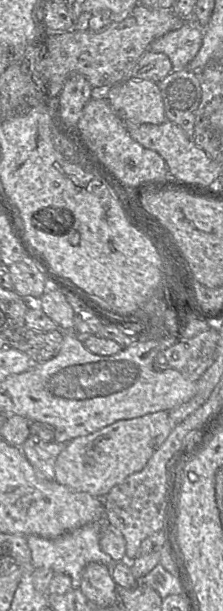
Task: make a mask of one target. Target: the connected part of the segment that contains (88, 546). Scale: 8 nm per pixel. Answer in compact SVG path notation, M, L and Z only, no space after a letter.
M105 518L101 523L89 523L73 531L62 534L54 539L47 539L38 535L27 536L27 544L31 551L32 565L36 568L48 567L55 573L65 573L72 579L72 587L80 588L83 569L91 562L104 564L112 571L115 561L105 553L100 546L99 539Z

